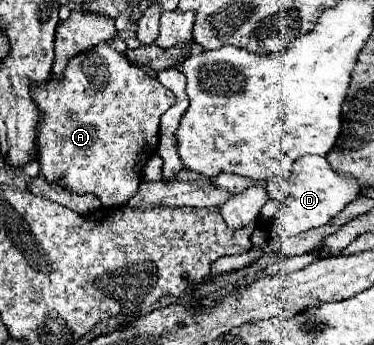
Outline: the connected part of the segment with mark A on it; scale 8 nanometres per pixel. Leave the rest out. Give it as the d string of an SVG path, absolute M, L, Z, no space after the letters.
M101 43L85 51L65 69L65 79L51 79L33 89L33 97L43 109L39 125L39 165L49 183L55 183L71 193L91 193L99 197L103 207L119 207L133 197L141 185L141 169L149 155L155 155L159 141L159 119L175 105L175 95L165 89L155 77L149 77L139 67L135 69L121 53L113 51L109 43Z

